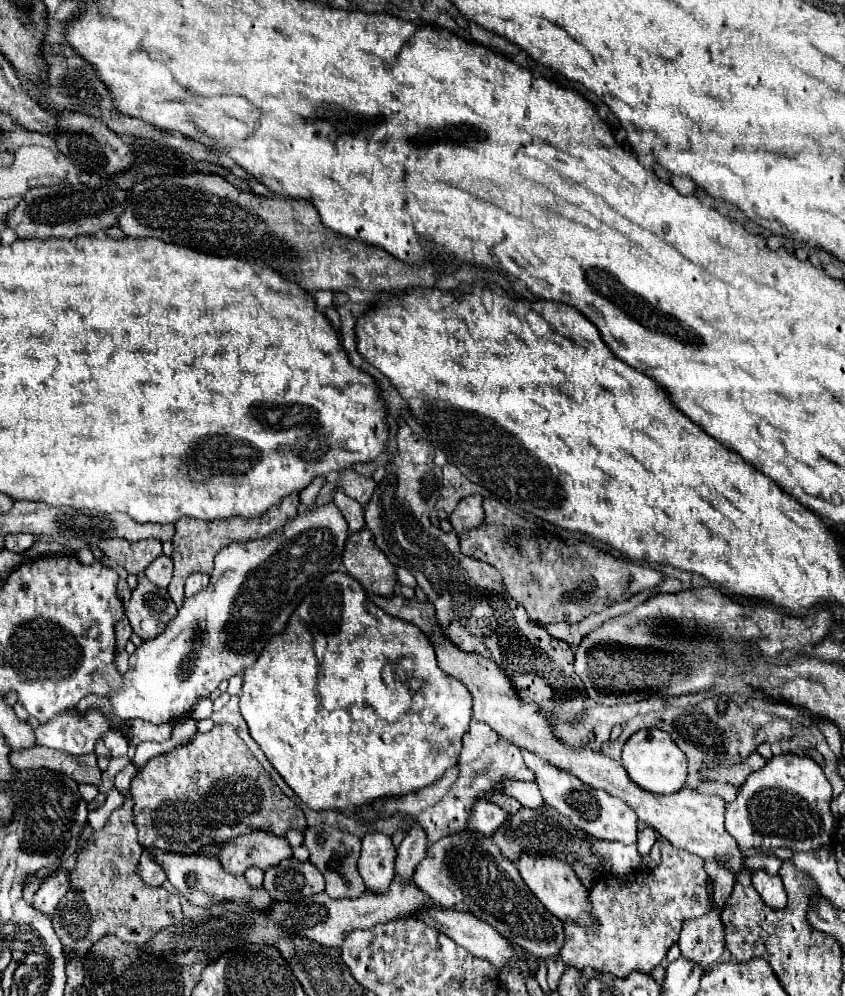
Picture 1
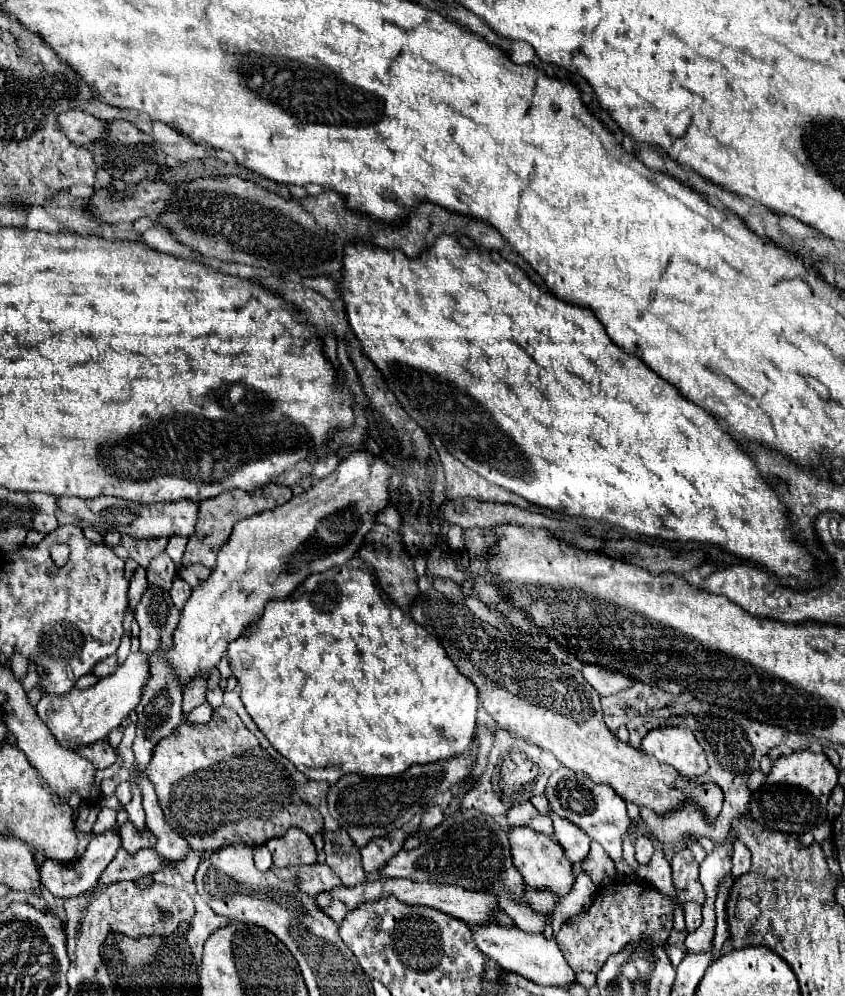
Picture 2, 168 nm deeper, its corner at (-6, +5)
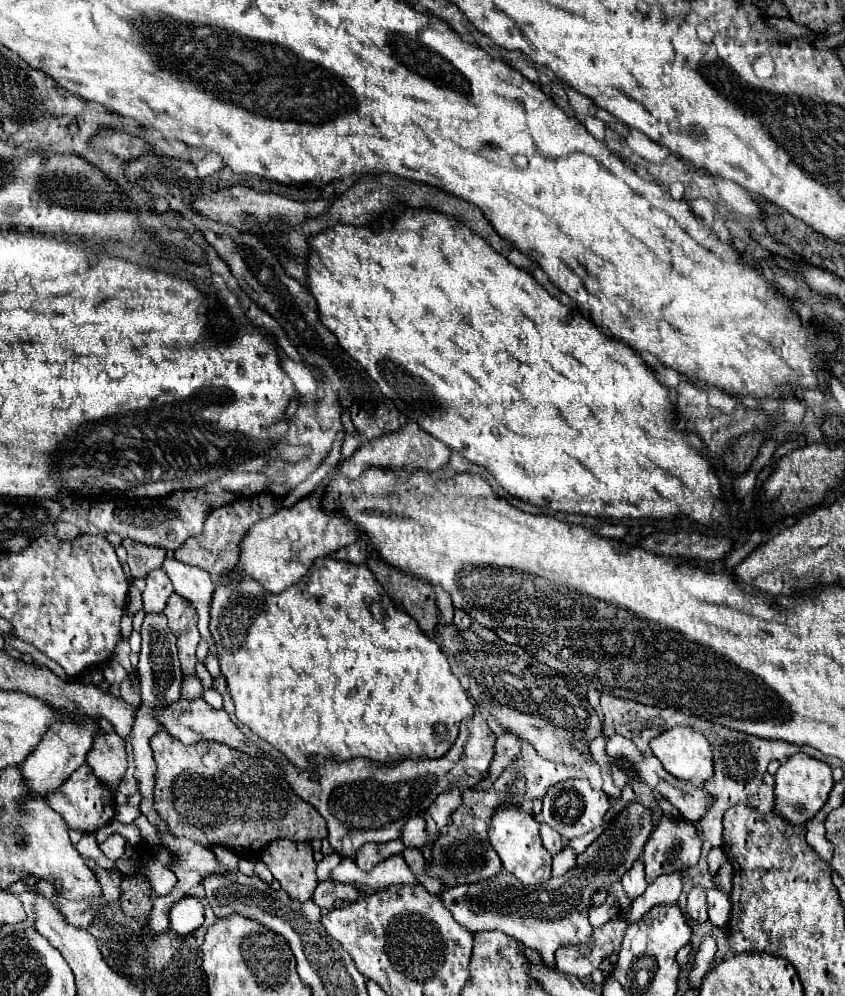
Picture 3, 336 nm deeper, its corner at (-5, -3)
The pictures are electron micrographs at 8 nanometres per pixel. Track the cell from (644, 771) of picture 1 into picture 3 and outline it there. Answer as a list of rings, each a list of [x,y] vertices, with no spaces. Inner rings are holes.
[[[671,728],[653,738],[649,748],[675,778],[701,784],[713,776],[713,754],[709,742],[693,728]]]

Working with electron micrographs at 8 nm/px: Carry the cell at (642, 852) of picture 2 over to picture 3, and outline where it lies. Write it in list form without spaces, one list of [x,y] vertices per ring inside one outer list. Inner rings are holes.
[[[639,858],[639,862],[635,862],[623,876],[621,876],[621,884],[627,892],[629,898],[637,898],[645,892],[647,888],[647,880],[645,880],[645,866],[643,866],[643,860]]]

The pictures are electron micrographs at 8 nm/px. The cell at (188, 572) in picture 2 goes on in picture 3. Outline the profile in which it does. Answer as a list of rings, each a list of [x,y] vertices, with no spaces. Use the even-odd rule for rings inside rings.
[[[165,560],[163,564],[163,570],[167,572],[167,576],[171,578],[173,586],[175,586],[175,592],[181,594],[183,598],[187,598],[198,613],[198,630],[204,639],[209,643],[209,652],[215,649],[215,641],[209,630],[209,602],[213,598],[213,580],[211,576],[197,568],[197,566],[189,566],[189,564],[183,564],[179,560]]]

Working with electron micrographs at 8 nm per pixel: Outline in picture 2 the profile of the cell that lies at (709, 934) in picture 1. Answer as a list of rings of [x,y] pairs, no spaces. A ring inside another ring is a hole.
[[[690,902],[684,906],[684,916],[686,916],[686,930],[694,932],[702,924],[702,906],[698,902]]]

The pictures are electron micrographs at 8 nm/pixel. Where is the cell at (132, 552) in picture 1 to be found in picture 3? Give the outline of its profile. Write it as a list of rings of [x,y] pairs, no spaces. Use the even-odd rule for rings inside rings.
[[[125,538],[122,545],[127,551],[127,563],[133,578],[146,577],[151,570],[161,568],[165,560],[165,548],[147,546]]]

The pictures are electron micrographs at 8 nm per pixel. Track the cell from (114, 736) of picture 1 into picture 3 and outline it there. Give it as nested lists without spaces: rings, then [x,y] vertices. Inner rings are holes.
[[[120,639],[117,643],[112,658],[117,660],[119,664],[121,664],[126,671],[133,671],[132,665],[130,663],[129,656],[131,654],[131,648],[128,641],[126,639]]]

